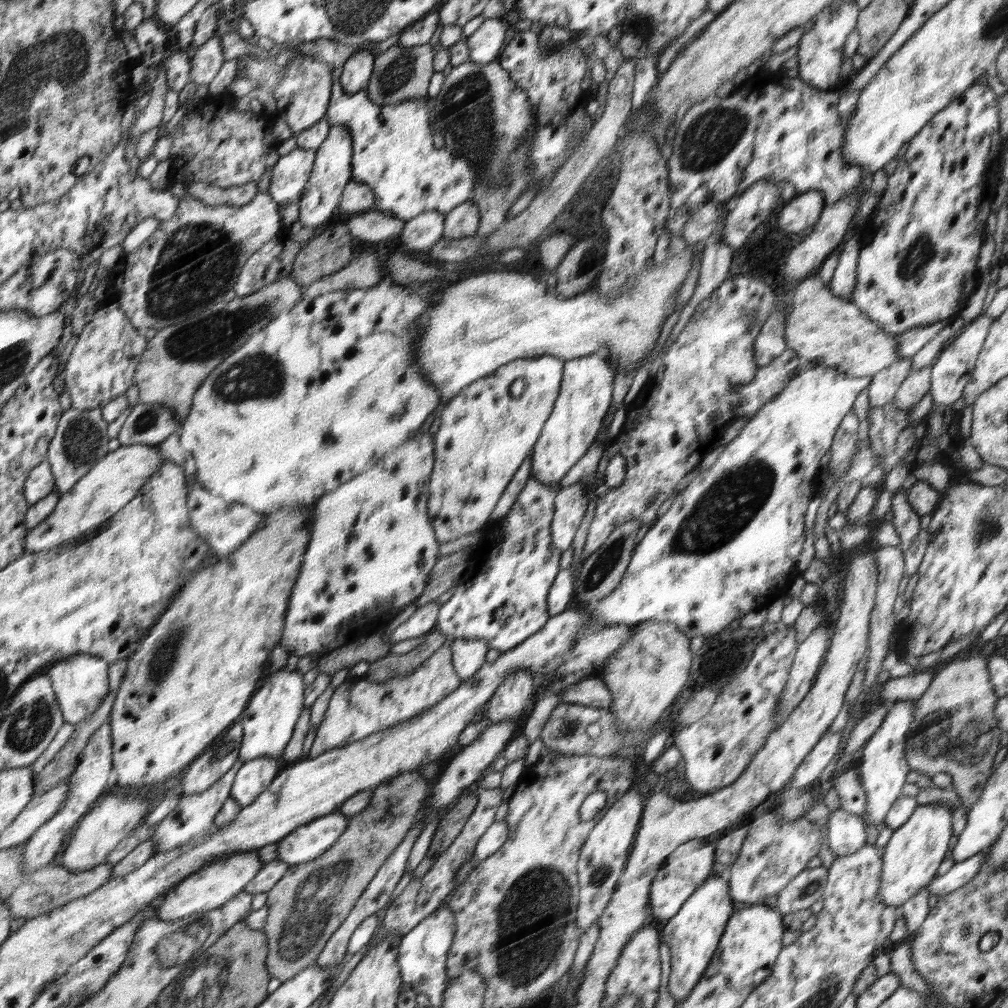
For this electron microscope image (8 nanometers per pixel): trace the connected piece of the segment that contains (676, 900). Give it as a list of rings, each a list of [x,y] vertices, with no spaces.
[[[693,839],[687,843],[680,844],[679,848],[671,853],[664,860],[662,868],[654,877],[653,884],[650,887],[649,910],[654,909],[654,915],[660,918],[672,919],[684,904],[684,901],[696,892],[697,888],[709,877],[712,876],[715,848],[714,843],[708,839]]]

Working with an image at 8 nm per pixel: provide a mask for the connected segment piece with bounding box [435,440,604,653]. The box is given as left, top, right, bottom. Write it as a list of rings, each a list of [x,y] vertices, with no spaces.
[[[594,440],[588,452],[578,460],[576,468],[560,480],[560,484],[544,484],[531,476],[514,501],[510,512],[498,522],[502,534],[500,552],[488,558],[486,564],[472,570],[467,566],[456,592],[440,605],[435,626],[447,640],[485,640],[489,648],[502,653],[518,647],[542,630],[551,618],[548,596],[560,568],[560,549],[552,546],[551,526],[555,514],[555,498],[561,488],[594,476],[603,454],[603,446]]]

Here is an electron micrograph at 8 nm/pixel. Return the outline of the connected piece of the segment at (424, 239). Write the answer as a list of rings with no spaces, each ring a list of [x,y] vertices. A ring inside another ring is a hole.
[[[438,211],[422,212],[405,221],[403,232],[398,237],[407,249],[428,252],[444,236],[445,215]]]

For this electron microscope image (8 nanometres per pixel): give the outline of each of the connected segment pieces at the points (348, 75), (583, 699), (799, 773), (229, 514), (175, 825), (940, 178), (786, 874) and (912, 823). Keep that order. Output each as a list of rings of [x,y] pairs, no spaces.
[[[358,50],[348,57],[338,77],[344,91],[356,94],[366,89],[374,74],[374,64],[375,56],[370,50]]]
[[[592,676],[562,689],[561,703],[578,703],[608,709],[611,707],[611,694],[603,680]]]
[[[826,731],[822,738],[814,745],[814,748],[806,755],[804,762],[796,768],[796,772],[792,775],[788,788],[815,788],[815,781],[822,770],[828,766],[828,762],[834,760],[838,748],[840,748],[840,740],[842,733],[832,733]]]
[[[198,482],[188,484],[188,489],[190,490],[187,496],[187,508],[190,510],[191,528],[212,546],[214,552],[224,554],[224,557],[242,547],[265,517],[263,513],[256,512],[248,505],[226,504]]]
[[[236,759],[235,763],[230,767],[230,770],[228,770],[226,774],[223,774],[223,776],[216,781],[216,784],[212,784],[204,794],[181,798],[176,808],[154,828],[154,835],[152,835],[150,839],[155,840],[156,851],[152,857],[156,856],[156,854],[162,854],[162,852],[168,852],[168,850],[172,850],[172,848],[182,848],[187,842],[196,839],[200,840],[202,837],[208,836],[208,834],[211,833],[216,814],[220,812],[220,808],[222,808],[224,802],[226,802],[228,798],[231,798],[231,787],[242,763],[242,759]]]
[[[987,84],[971,85],[920,129],[908,143],[896,170],[888,176],[877,210],[878,218],[875,218],[880,222],[874,222],[878,232],[874,232],[868,248],[860,247],[856,286],[849,296],[850,303],[858,306],[868,319],[880,323],[888,335],[900,336],[912,328],[930,326],[959,314],[975,292],[977,262],[983,242],[970,238],[980,228],[972,226],[972,222],[976,214],[982,212],[982,206],[984,212],[990,206],[992,188],[997,184],[994,172],[1001,162],[998,156],[1003,145],[996,101],[996,93]]]
[[[772,813],[753,819],[747,830],[738,857],[727,871],[731,899],[746,907],[762,903],[767,896],[778,895],[786,888],[792,877],[806,869],[808,861],[818,857],[820,844],[827,836],[804,816],[792,822],[778,822]]]
[[[940,804],[919,805],[911,818],[894,830],[882,856],[882,873],[878,896],[886,906],[903,905],[916,892],[932,882],[945,860],[952,835],[952,810]]]

